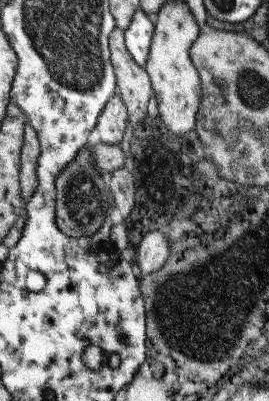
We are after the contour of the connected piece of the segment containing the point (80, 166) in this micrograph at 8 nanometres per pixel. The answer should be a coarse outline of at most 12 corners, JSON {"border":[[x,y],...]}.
{"border":[[86,144],[56,177],[56,224],[92,236],[110,205]]}

